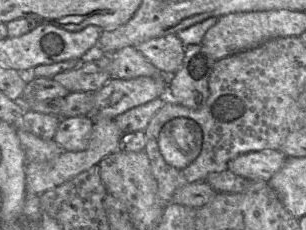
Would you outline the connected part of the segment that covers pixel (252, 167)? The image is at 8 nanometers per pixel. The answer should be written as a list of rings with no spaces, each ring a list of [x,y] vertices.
[[[264,149],[241,154],[231,160],[228,169],[248,180],[269,181],[286,161],[280,150]]]

